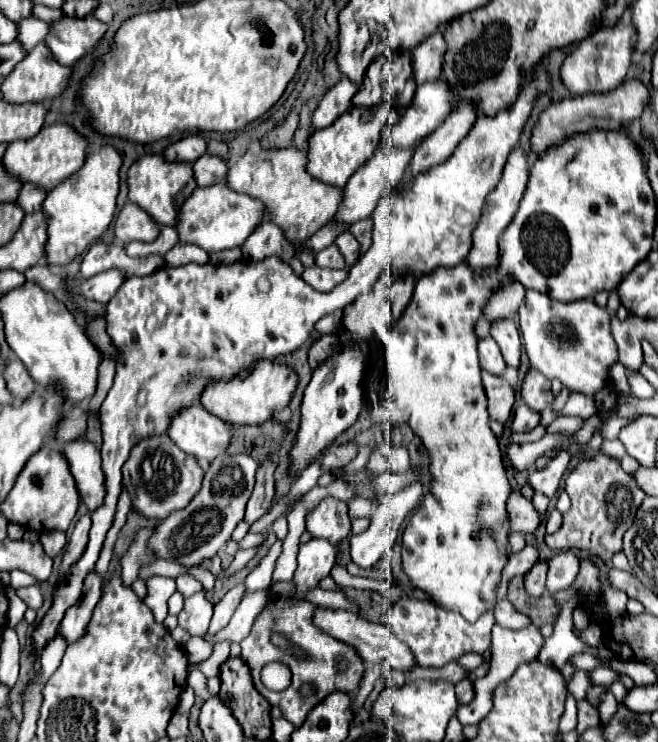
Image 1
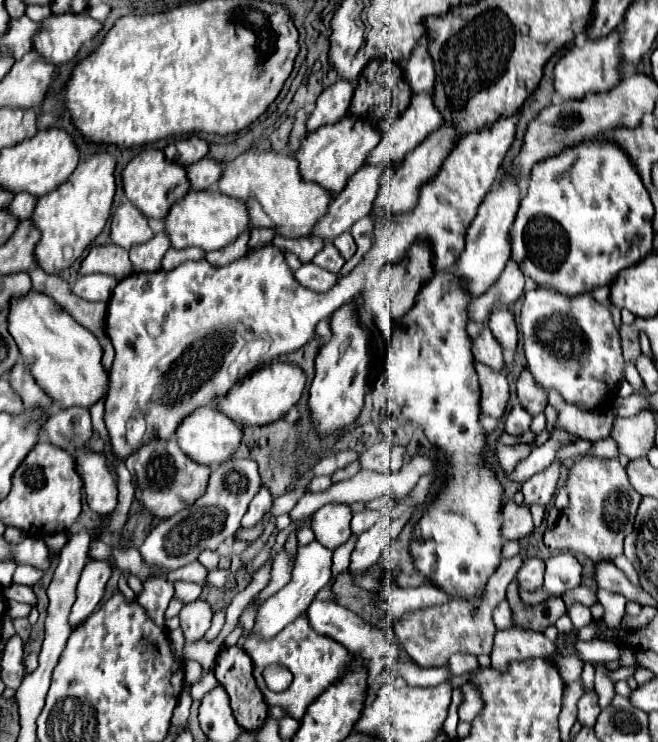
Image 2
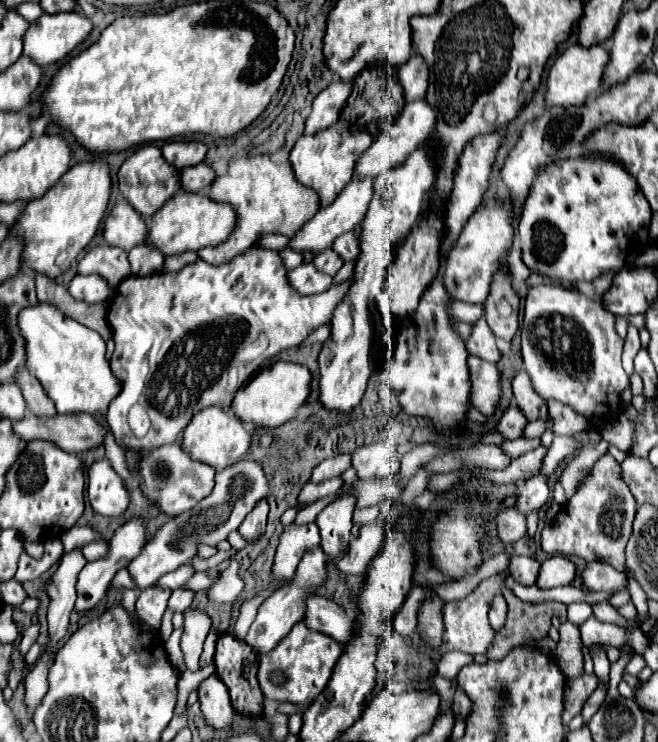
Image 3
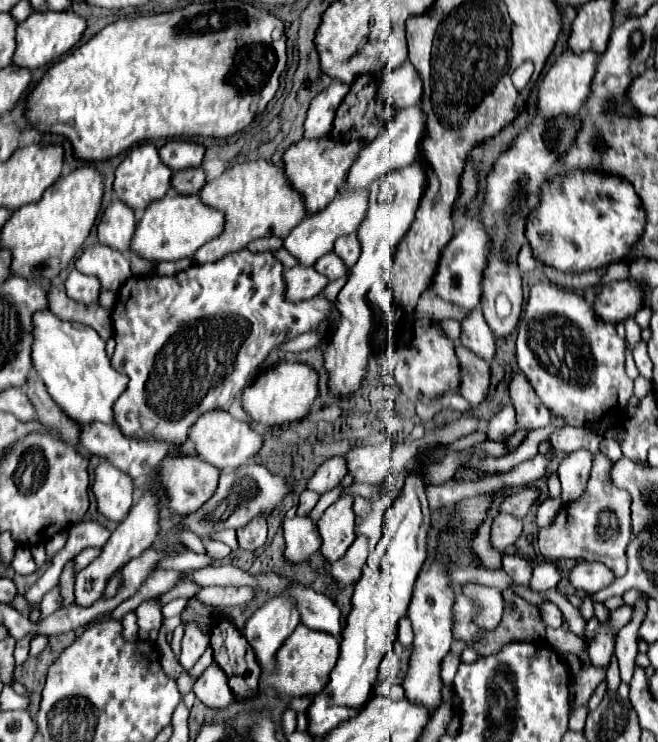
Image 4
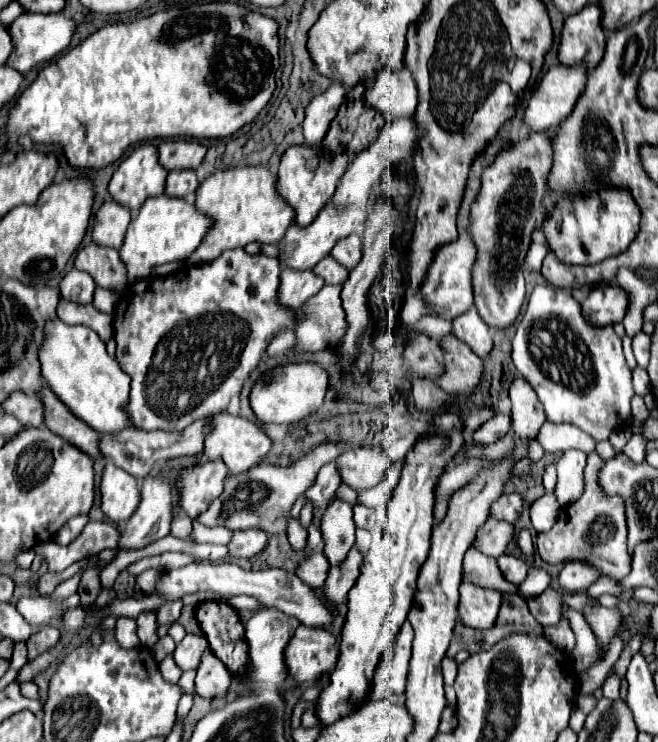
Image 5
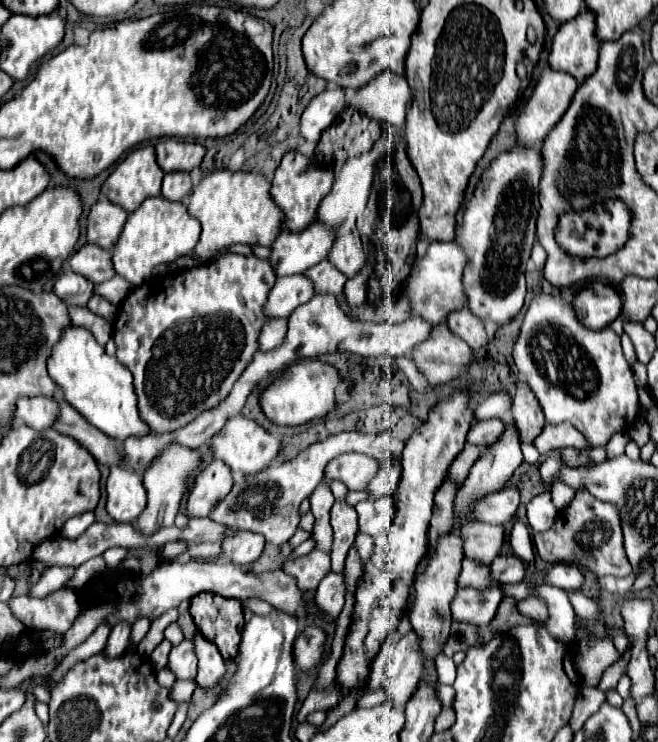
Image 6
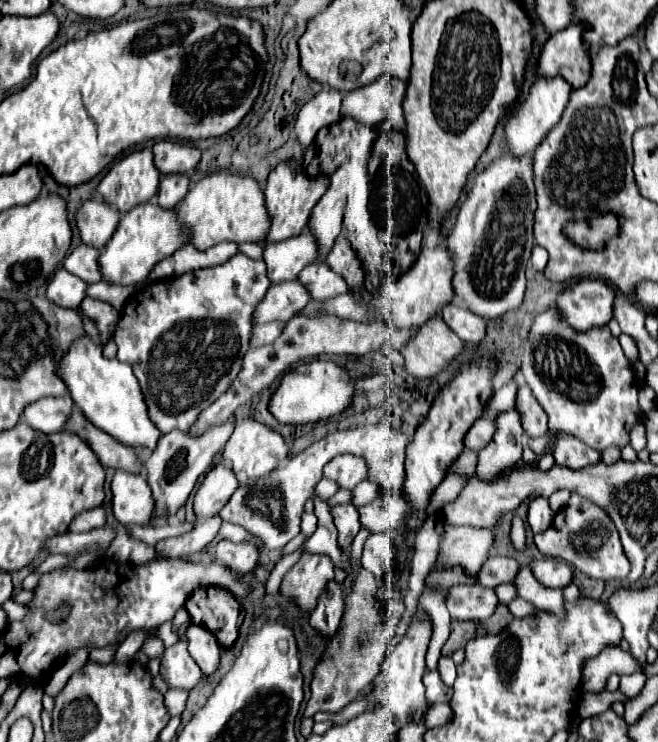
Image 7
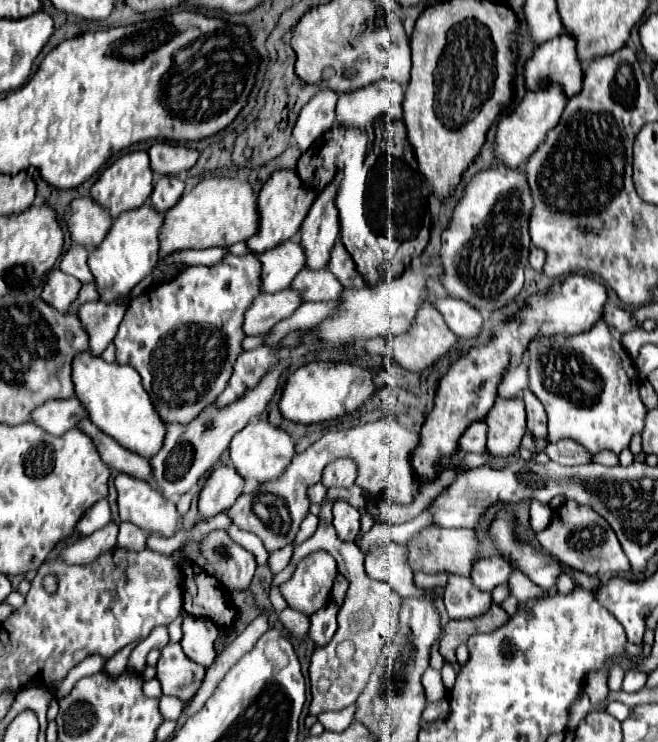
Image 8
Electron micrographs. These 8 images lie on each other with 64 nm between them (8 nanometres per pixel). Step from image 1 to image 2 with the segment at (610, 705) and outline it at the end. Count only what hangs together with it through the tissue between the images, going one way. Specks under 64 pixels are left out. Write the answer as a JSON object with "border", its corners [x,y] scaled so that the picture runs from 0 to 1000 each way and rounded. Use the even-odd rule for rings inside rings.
{"border":[[[909,895],[909,898],[906,898],[903,930],[906,930],[909,938],[912,938],[912,951],[915,951],[915,954],[921,954],[921,951],[930,946],[930,941],[933,941],[933,919],[927,916],[924,906],[927,906],[927,903],[924,903],[918,895]]]}

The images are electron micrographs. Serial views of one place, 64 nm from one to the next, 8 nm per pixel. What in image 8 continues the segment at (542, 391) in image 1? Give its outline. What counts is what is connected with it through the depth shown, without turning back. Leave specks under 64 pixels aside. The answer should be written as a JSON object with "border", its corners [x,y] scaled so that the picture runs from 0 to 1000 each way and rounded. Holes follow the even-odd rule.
{"border":[[[796,526],[793,531],[796,542],[799,542],[799,558],[802,558],[802,580],[809,582],[809,588],[815,593],[830,590],[830,555],[827,547],[821,544],[821,539],[815,539],[815,534],[805,526]]]}

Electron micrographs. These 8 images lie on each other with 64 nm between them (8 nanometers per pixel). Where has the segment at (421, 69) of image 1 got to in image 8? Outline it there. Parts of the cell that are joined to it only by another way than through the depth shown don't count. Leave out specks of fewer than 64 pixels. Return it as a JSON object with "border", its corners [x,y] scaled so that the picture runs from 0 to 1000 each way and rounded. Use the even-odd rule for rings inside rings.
{"border":[[[574,108],[568,113],[559,113],[553,119],[544,119],[538,124],[523,124],[514,127],[514,140],[511,140],[511,164],[523,167],[526,173],[559,173],[571,159],[578,156],[593,156],[599,162],[611,159],[611,135],[614,135],[614,119],[596,108]]]}

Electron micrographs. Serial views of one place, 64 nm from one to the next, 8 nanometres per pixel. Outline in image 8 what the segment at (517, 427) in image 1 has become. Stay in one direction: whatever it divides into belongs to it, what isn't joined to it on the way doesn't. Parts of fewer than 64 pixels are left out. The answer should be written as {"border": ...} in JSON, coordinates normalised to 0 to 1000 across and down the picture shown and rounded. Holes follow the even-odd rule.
{"border":[[[736,566],[714,571],[711,580],[696,593],[696,606],[699,609],[736,609],[739,606],[739,582],[742,582],[742,574]]]}

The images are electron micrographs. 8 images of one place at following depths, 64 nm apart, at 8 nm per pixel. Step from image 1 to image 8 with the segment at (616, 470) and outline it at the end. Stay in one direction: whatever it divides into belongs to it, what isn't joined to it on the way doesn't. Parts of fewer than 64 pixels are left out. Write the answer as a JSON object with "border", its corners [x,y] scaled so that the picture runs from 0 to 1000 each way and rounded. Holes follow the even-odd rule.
{"border":[[[860,674],[854,682],[842,685],[836,709],[818,717],[815,725],[836,749],[891,774],[903,774],[903,776],[948,774],[957,765],[954,752],[948,749],[948,741],[942,739],[942,730],[936,728],[936,720],[927,712],[927,706],[900,685],[881,682],[872,674]]]}

